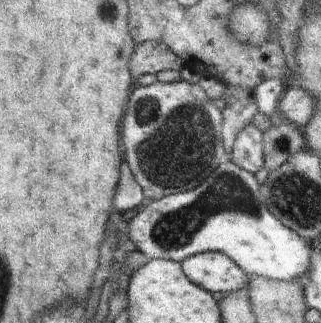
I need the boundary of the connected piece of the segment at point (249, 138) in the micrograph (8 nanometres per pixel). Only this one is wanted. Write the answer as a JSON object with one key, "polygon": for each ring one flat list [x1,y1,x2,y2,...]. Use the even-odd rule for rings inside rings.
{"polygon":[[250,123,237,136,230,152,230,159,242,170,253,175,264,166,263,132,256,125]]}

